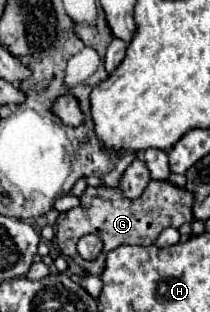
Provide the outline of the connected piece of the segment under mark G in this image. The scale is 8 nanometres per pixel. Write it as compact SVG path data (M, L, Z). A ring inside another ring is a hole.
M150 181L146 191L138 199L128 199L120 189L112 189L112 187L104 187L104 185L86 187L80 197L80 205L74 207L72 211L68 211L66 215L62 215L58 231L56 231L56 241L58 241L58 247L64 257L74 259L74 263L78 263L90 275L100 277L100 273L106 267L106 255L110 251L114 251L116 247L120 247L120 245L148 247L154 243L154 239L160 235L162 229L180 225L180 221L190 223L192 219L194 219L192 193L186 189L174 187L168 181ZM88 233L94 233L104 241L104 249L98 255L98 259L94 259L94 261L80 259L80 255L76 251L78 239Z

